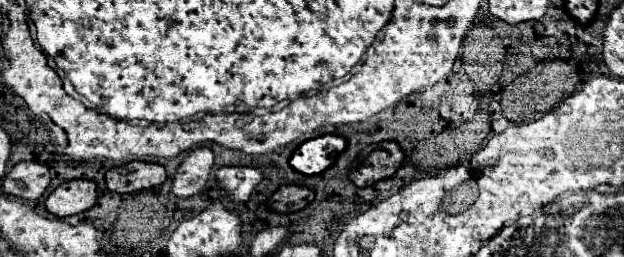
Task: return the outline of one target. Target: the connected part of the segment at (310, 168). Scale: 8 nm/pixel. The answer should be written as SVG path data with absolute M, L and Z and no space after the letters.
M333 134L319 136L301 144L291 156L289 164L293 170L307 174L307 176L321 174L335 162L335 156L341 154L345 146L347 142L341 136L333 136Z

